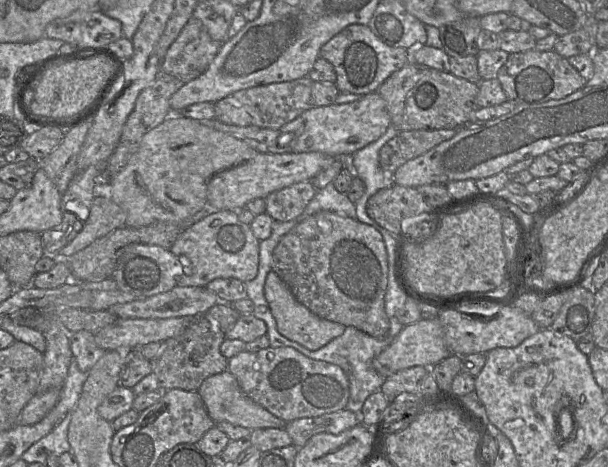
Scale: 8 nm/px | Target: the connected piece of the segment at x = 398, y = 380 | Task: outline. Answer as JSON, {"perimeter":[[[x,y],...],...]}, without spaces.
{"perimeter":[[[424,366],[402,369],[387,377],[380,390],[389,403],[403,392],[420,395],[420,380],[425,376],[427,370],[428,368]]]}

